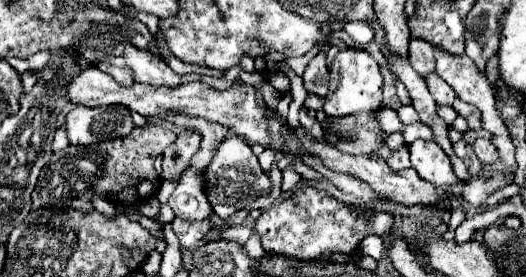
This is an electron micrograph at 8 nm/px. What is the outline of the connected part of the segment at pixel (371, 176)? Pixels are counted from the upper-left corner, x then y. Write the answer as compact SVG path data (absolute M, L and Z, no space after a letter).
M308 134L300 136L298 142L300 142L308 152L320 156L322 162L324 162L324 166L330 168L332 172L344 172L344 174L350 174L350 176L362 180L362 182L368 182L370 188L372 188L378 196L382 196L382 198L386 198L386 200L392 200L392 202L402 204L402 206L416 206L416 204L418 204L418 206L436 206L436 204L442 204L442 198L440 198L438 190L436 190L432 184L428 184L426 180L420 180L420 176L416 176L416 170L414 170L414 168L406 168L404 172L394 172L382 158L366 160L366 158L360 158L360 156L346 156L346 154L338 152L336 148L332 148L330 144L324 144L324 140L322 140L322 142L312 140Z

